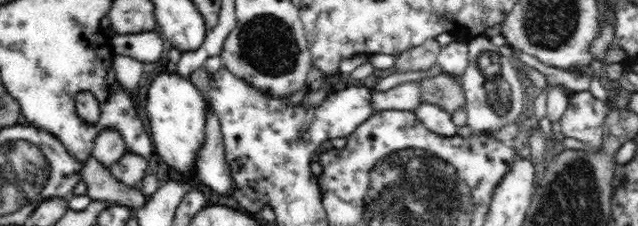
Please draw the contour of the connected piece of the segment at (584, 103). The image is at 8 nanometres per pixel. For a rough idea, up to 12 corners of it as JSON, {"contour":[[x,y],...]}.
{"contour":[[575,92],[559,119],[565,137],[600,148],[608,104]]}

